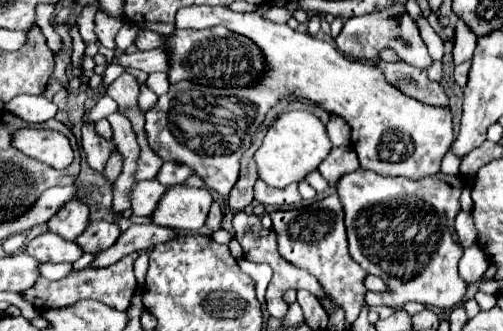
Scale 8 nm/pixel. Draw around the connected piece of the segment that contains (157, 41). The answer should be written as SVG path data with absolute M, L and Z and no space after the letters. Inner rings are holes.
M141 29L140 33L138 33L138 44L136 46L141 51L151 50L160 47L162 41L164 41L164 37L160 37L158 33L152 33L148 29Z

